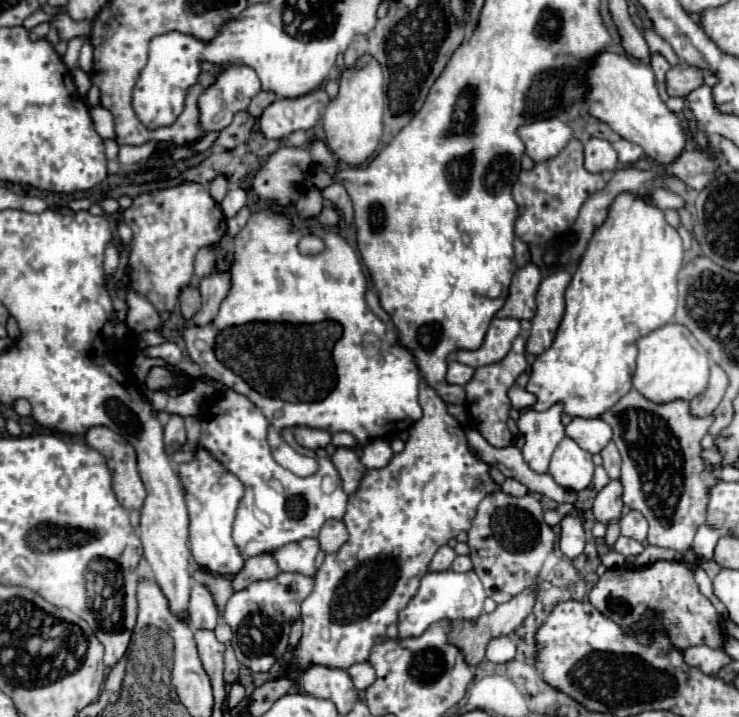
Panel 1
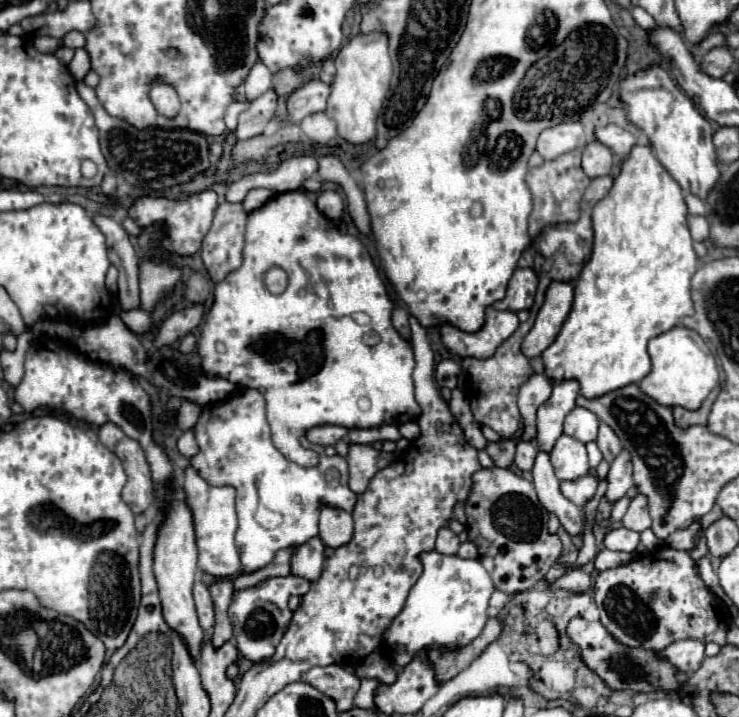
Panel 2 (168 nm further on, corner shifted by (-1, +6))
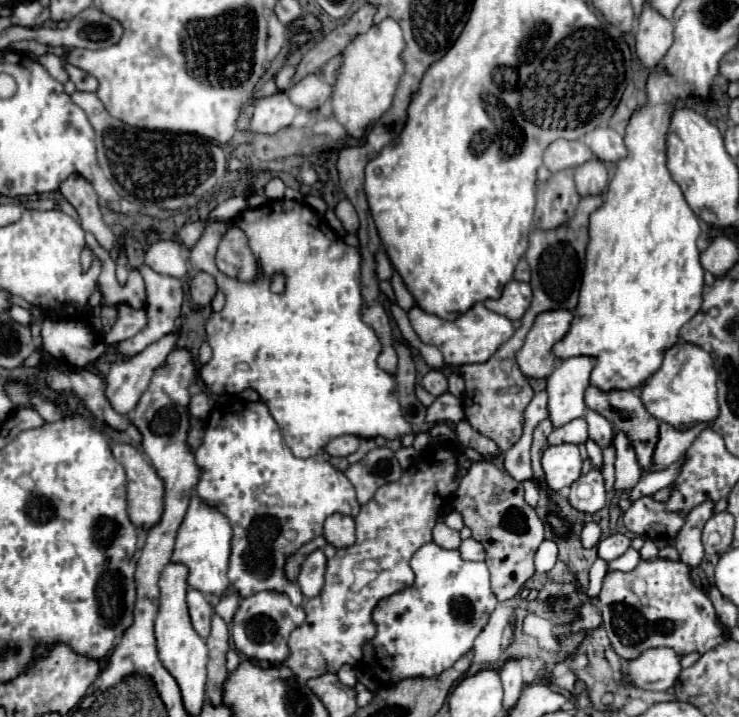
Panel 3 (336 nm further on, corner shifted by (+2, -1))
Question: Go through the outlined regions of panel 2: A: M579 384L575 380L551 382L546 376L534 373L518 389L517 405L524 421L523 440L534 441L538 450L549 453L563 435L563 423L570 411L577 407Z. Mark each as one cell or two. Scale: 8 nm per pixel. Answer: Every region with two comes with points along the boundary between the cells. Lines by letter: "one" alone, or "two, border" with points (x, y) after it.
A: two, border (551, 382), (550, 396), (535, 411), (534, 440)

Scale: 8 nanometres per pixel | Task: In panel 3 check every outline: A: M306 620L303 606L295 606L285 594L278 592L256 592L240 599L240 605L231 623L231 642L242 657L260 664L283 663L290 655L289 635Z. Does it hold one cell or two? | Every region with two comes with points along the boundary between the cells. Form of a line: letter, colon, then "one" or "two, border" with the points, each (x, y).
A: one

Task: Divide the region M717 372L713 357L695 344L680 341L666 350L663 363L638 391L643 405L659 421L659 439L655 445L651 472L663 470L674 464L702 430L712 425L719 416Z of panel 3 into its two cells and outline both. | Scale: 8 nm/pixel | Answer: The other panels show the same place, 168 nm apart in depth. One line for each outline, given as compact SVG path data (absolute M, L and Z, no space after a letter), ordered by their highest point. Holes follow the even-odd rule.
M680 341L666 350L663 363L638 391L643 405L651 416L666 422L675 430L691 429L699 423L710 426L719 416L717 372L713 357L709 352L695 344Z
M660 422L659 439L655 445L653 466L650 467L650 471L663 470L674 464L681 455L686 455L687 449L693 445L697 436L708 427L710 427L709 423L699 423L691 429L679 431L666 422Z

